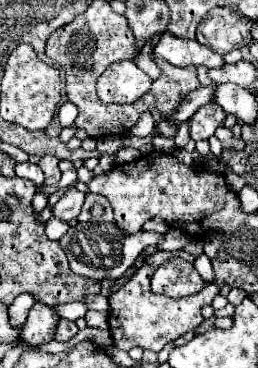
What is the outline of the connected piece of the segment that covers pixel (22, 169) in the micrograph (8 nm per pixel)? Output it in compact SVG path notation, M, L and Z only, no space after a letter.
M30 162L16 164L16 176L32 180L36 186L42 186L44 184L44 172L40 170L38 164L30 164Z

